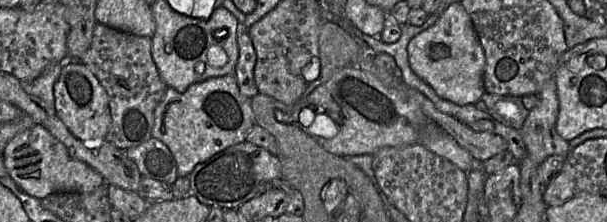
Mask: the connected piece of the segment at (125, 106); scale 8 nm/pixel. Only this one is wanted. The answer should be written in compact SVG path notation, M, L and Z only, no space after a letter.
M97 22L90 47L80 61L91 69L108 94L111 126L105 141L121 150L128 150L152 138L154 111L167 86L153 60L151 38Z

